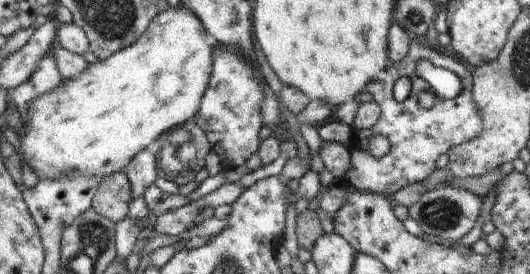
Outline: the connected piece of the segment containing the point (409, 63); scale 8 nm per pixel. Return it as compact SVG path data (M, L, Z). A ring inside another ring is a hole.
M411 37L407 55L398 62L390 62L388 68L381 73L375 83L369 83L371 95L380 107L379 121L369 129L355 130L355 145L350 150L352 166L347 171L346 180L359 191L373 192L382 196L393 196L406 185L423 182L435 171L435 161L447 153L453 146L480 136L482 132L482 117L475 107L472 98L472 73L455 60L453 56L438 53L434 47L426 44L424 39ZM422 59L429 60L435 67L452 71L461 80L461 91L453 99L436 97L432 108L419 107L418 95L422 91L433 92L429 83L415 75L415 66ZM406 75L411 79L411 94L402 102L393 98L395 80ZM374 135L383 135L389 141L389 153L382 158L371 156L367 149L369 139Z

